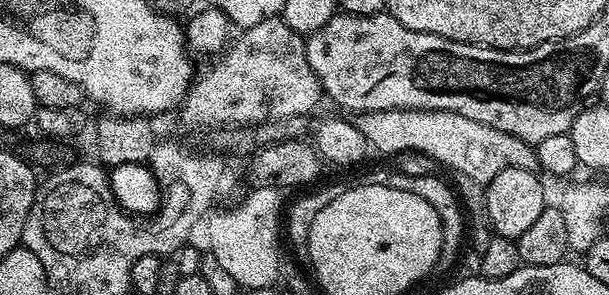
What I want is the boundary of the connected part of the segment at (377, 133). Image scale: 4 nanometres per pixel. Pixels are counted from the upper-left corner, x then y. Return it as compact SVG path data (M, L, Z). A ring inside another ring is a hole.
M386 109L385 111L373 111L372 113L358 114L357 124L361 135L367 141L372 150L379 153L407 153L412 149L415 153L424 153L451 169L456 169L463 177L471 181L480 181L480 186L487 186L493 178L501 175L509 167L518 169L539 169L535 146L528 141L517 139L505 131L497 131L497 127L489 127L485 123L477 123L477 119L465 119L465 115L445 111L444 109Z

